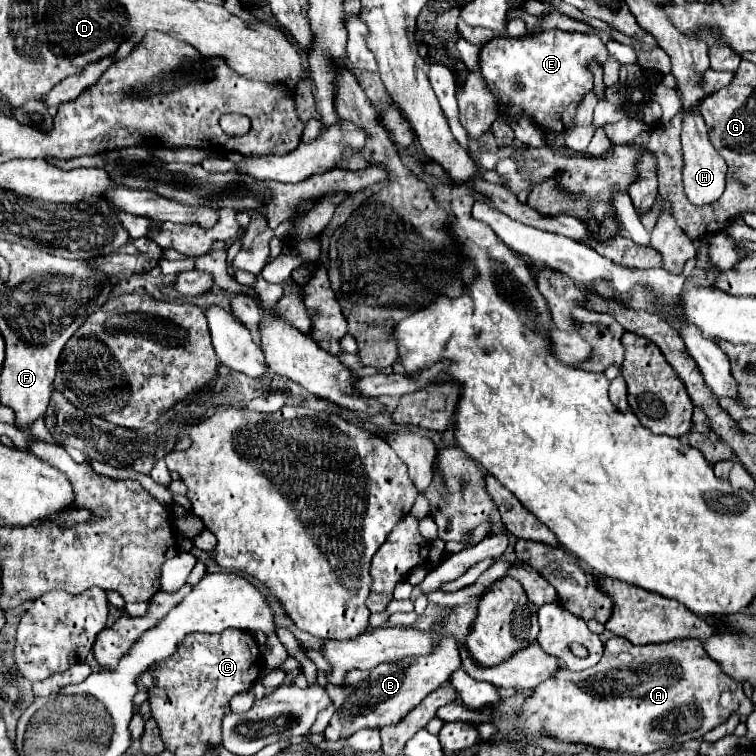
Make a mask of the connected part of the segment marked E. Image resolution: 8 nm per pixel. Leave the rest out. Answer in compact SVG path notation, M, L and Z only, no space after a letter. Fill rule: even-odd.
M553 29L519 39L493 37L481 45L479 67L485 81L497 85L501 95L501 111L511 117L533 117L539 127L565 131L573 125L575 109L583 95L593 89L593 73L589 71L589 63L597 61L597 65L605 65L607 59L609 53L597 33L567 33Z

